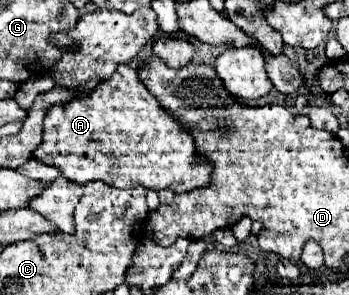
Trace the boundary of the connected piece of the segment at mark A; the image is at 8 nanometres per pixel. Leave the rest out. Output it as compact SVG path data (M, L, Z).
M118 66L116 74L100 82L92 94L76 98L76 102L68 102L66 106L52 106L44 118L44 142L36 150L36 160L56 166L62 176L76 184L102 180L116 188L144 186L146 190L172 190L180 194L206 188L212 182L212 164L198 154L194 136L172 114L164 112L132 66Z

